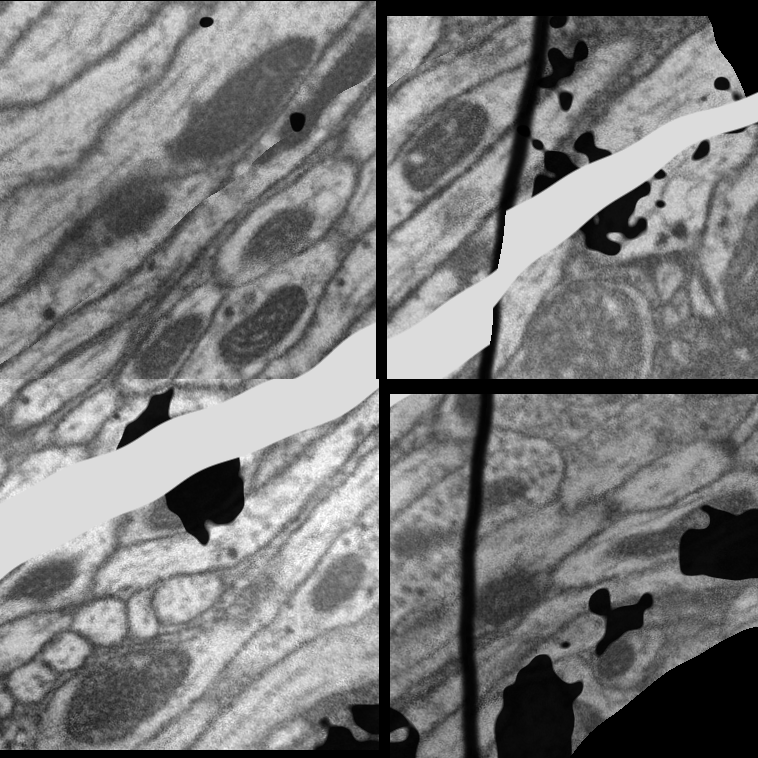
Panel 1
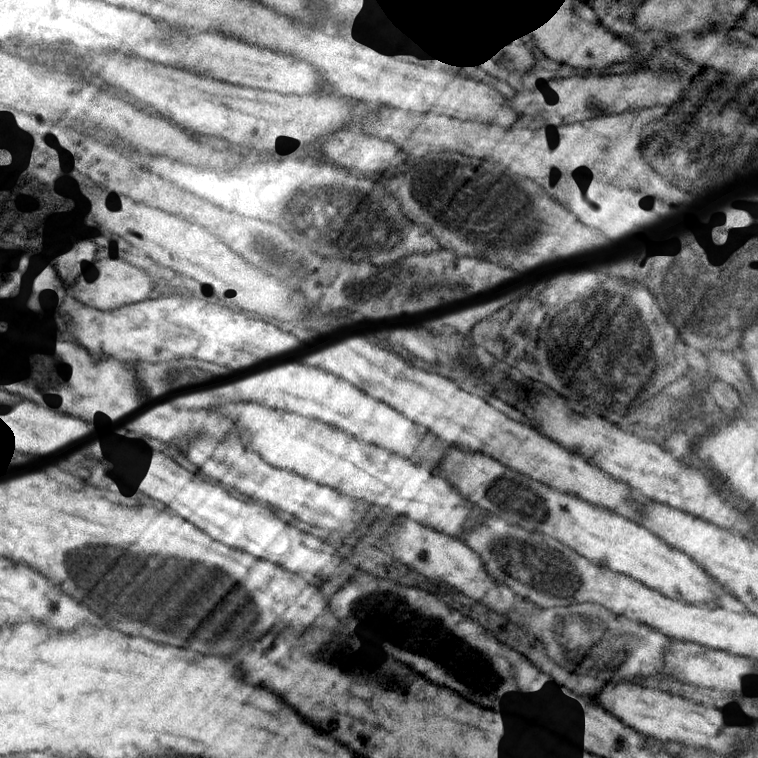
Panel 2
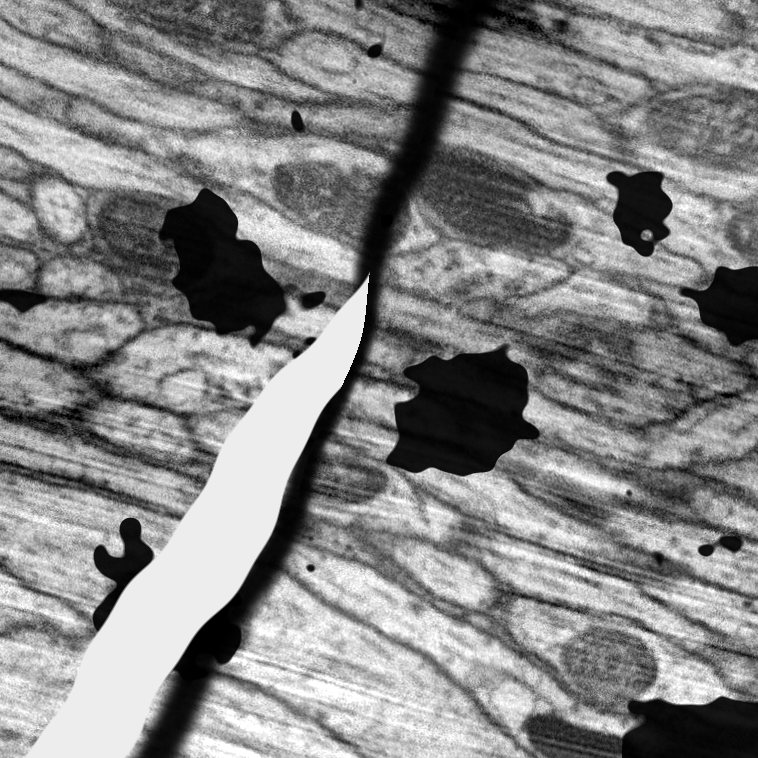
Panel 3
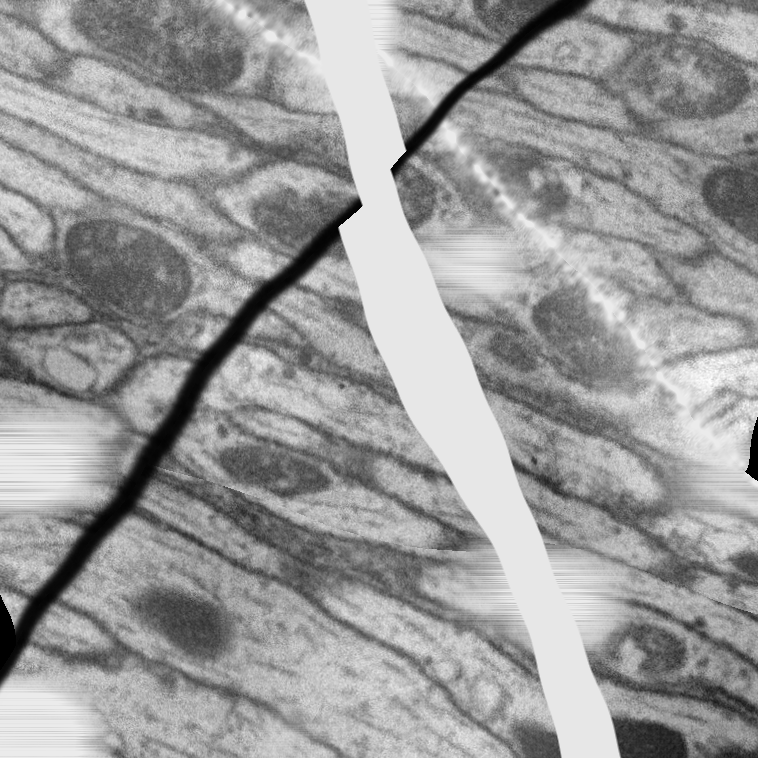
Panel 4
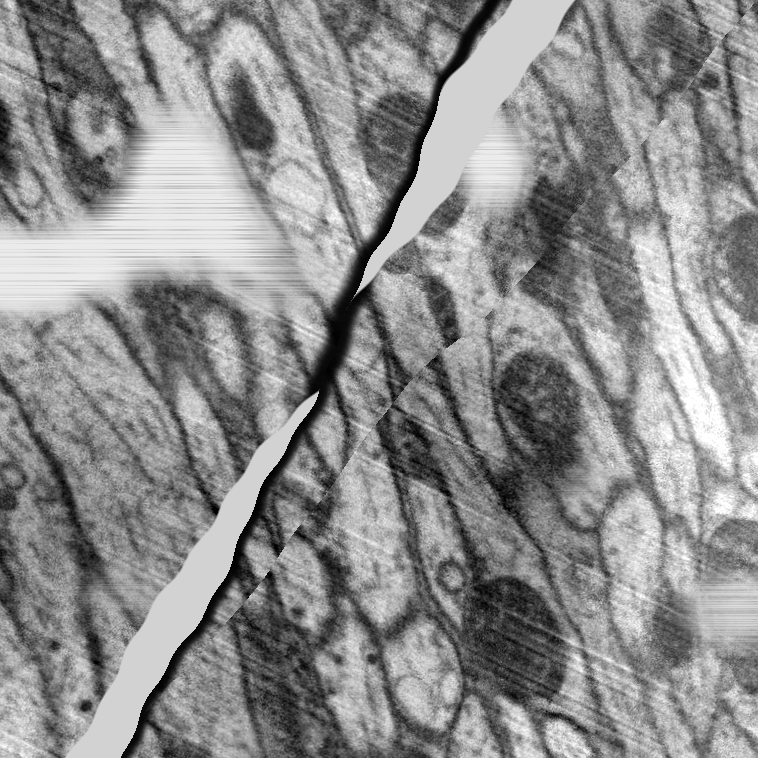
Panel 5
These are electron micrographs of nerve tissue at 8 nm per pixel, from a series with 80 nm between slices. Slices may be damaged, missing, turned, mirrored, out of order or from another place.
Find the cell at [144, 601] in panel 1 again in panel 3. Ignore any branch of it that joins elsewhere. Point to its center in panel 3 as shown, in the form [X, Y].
[63, 214]

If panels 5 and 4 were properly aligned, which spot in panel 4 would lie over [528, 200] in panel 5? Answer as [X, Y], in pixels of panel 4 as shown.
[542, 216]

